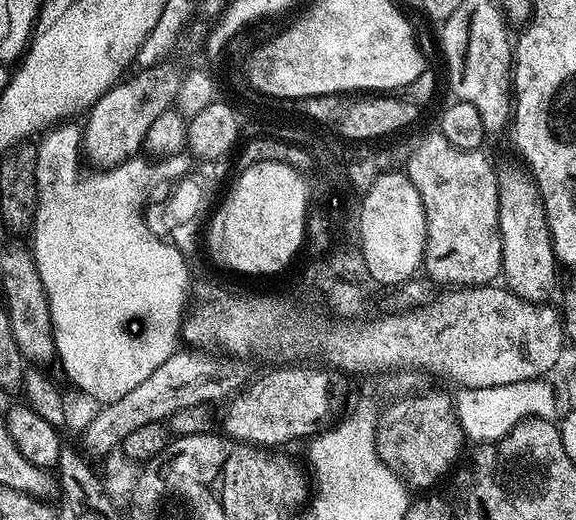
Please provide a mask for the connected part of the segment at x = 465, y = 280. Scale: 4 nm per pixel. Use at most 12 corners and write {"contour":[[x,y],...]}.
{"contour":[[440,132],[407,173],[424,273],[449,288],[501,274],[497,176]]}

